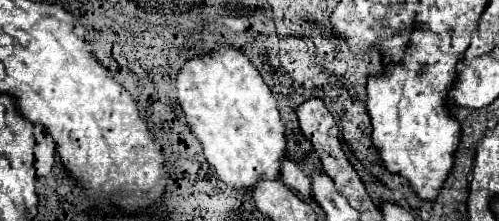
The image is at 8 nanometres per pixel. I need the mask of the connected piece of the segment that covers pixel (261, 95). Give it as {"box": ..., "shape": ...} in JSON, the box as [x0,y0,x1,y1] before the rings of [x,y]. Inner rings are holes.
{"box":[176,47,286,189],"shape":[[[218,47],[210,55],[194,57],[184,63],[176,81],[178,101],[192,133],[204,147],[206,161],[216,169],[218,177],[232,189],[254,189],[260,179],[278,179],[280,161],[286,157],[286,125],[278,113],[276,99],[248,57],[232,47]]]}

